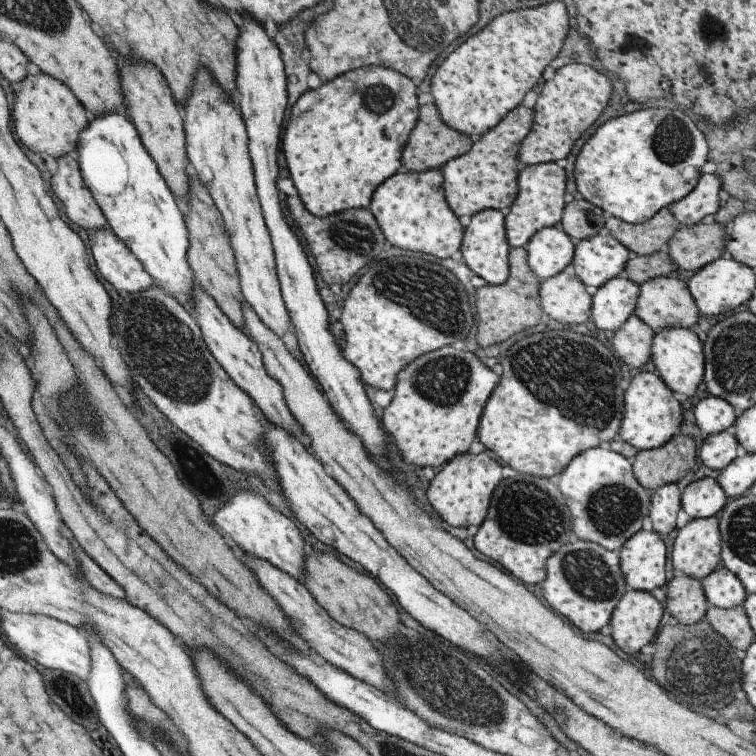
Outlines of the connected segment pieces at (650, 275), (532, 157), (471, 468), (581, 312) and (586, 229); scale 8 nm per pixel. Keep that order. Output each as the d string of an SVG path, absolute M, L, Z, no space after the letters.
M664 248L654 254L637 255L628 260L623 270L624 276L641 285L647 280L666 277L672 273L674 260Z
M584 63L567 64L539 87L534 104L534 122L518 151L521 166L554 163L565 159L582 135L591 131L592 124L602 116L612 96L612 79L602 70Z
M487 452L456 455L429 482L426 492L428 502L438 512L439 518L450 526L480 526L486 520L492 493L503 479L502 468L503 465L488 456Z
M572 265L541 281L540 306L545 318L562 324L584 324L592 316L592 296Z
M581 196L574 202L565 203L562 228L577 243L605 230L607 216L601 208Z

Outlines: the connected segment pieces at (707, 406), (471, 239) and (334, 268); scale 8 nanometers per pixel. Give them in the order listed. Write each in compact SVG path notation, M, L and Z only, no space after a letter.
M720 397L702 399L694 408L696 424L709 435L726 431L736 422L737 414L728 400Z
M494 209L480 211L471 216L470 224L464 229L461 251L466 264L472 268L472 272L484 278L488 284L499 285L508 280L510 272L510 244L506 238L506 216L502 212Z
M299 195L288 197L286 204L296 228L304 234L306 248L314 258L316 272L322 276L326 284L347 284L354 274L376 260L375 258L388 245L380 224L376 222L374 214L369 209L345 210L338 214L318 217L304 208Z

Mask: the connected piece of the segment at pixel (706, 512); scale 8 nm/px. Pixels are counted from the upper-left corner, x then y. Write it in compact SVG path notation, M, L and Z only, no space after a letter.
M706 477L689 484L682 492L682 510L692 519L717 517L730 500L718 480Z

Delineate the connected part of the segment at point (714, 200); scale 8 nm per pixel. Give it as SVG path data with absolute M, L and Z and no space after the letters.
M702 173L696 188L682 200L670 206L671 212L681 226L692 226L699 222L711 220L721 207L720 190L722 182L715 173Z

